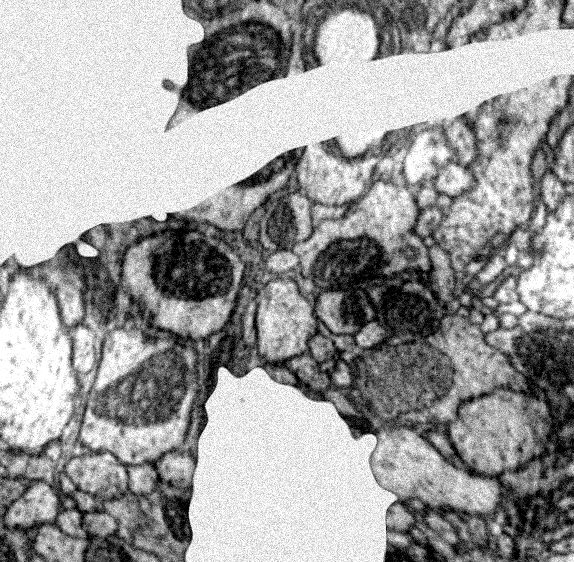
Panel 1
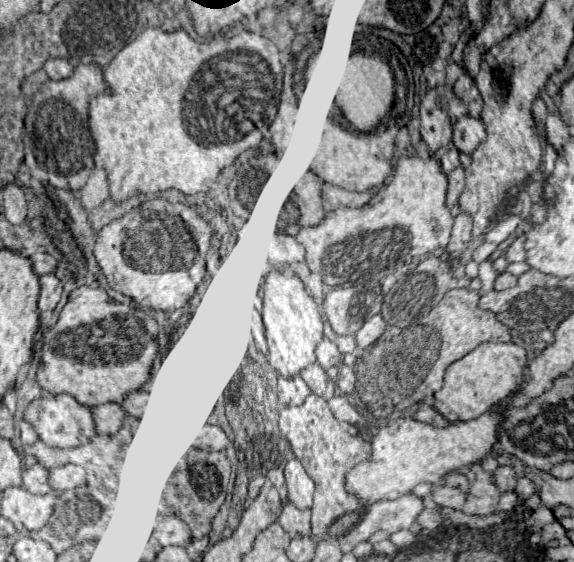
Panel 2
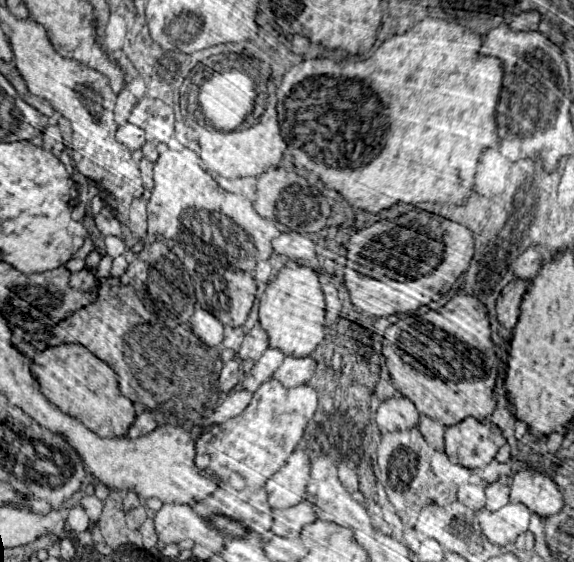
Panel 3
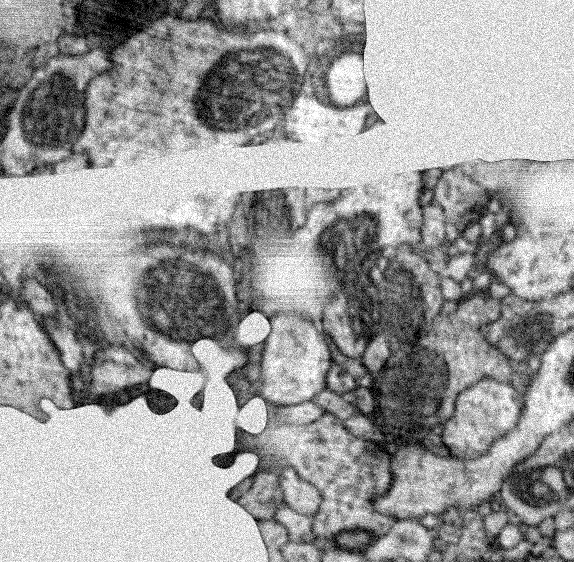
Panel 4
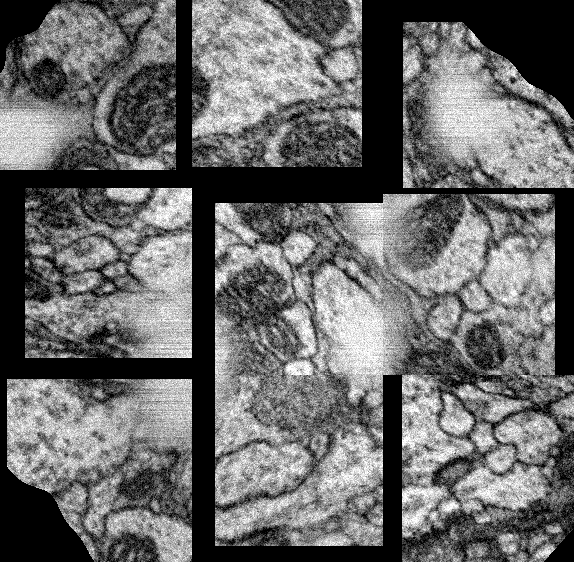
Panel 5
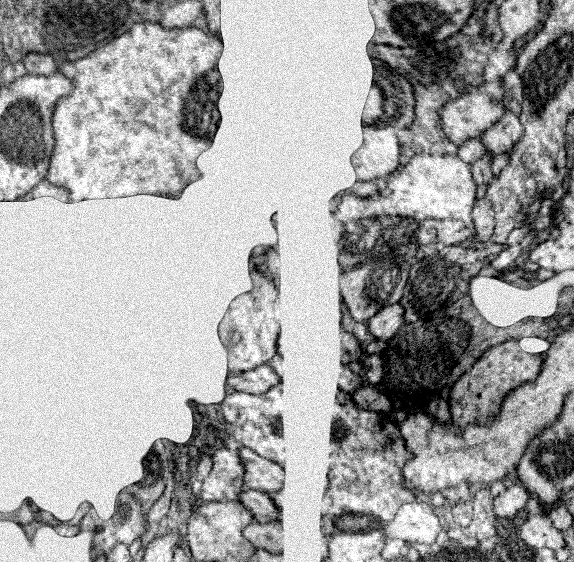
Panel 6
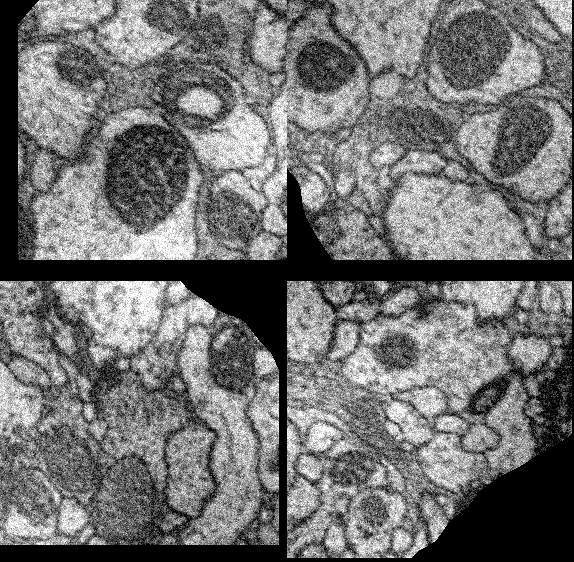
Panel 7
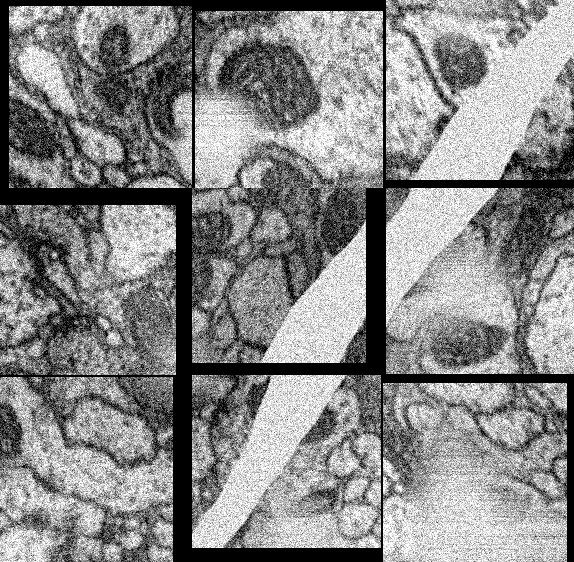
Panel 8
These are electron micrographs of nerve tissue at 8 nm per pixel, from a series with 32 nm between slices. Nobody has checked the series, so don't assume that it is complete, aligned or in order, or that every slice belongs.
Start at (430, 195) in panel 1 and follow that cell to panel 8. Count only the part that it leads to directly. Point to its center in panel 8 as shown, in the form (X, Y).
(116, 177)

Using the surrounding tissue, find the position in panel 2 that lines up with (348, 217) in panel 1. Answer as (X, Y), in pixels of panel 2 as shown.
(373, 205)

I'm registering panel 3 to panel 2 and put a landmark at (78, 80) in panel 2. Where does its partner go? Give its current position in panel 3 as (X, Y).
(507, 35)

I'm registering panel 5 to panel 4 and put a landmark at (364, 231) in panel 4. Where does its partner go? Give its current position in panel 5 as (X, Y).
(233, 306)

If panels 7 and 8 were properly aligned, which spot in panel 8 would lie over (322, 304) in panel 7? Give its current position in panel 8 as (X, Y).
(242, 323)

